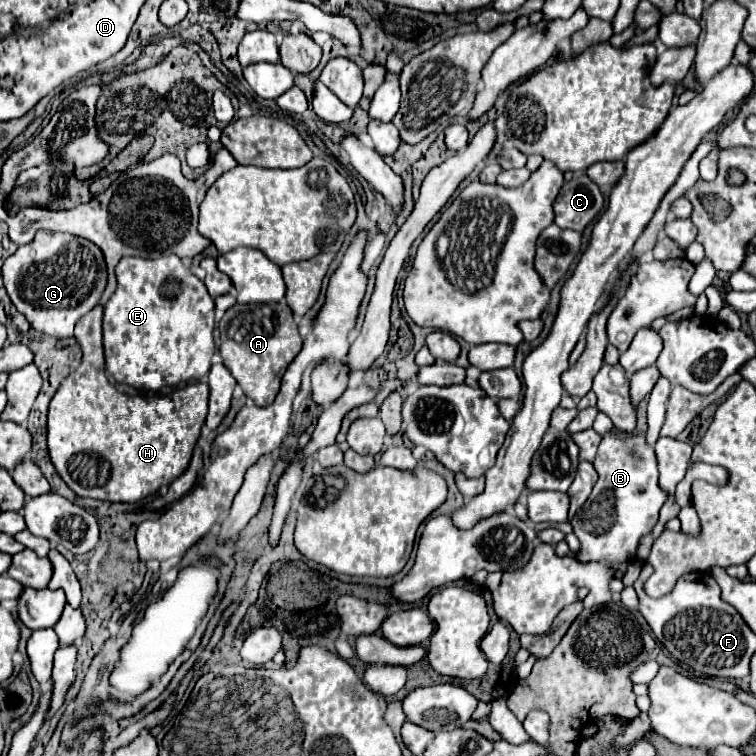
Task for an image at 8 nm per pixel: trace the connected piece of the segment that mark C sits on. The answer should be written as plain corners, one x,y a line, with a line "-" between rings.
577,173
559,191
553,205
555,223
563,229
583,231
603,211
603,205
605,199
599,187
585,173

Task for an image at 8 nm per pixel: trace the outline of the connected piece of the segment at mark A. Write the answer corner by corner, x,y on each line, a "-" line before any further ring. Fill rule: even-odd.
285,301
279,303
235,303
219,321
221,331
221,347
219,353
223,363
233,373
237,385
243,393
259,407
267,407
275,401
281,377
287,365
301,351
301,335
297,331
297,323
293,321
291,309

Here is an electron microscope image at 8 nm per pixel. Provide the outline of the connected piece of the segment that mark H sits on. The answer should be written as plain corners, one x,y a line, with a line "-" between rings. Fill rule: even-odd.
97,305
95,309
91,309
91,313
83,315
81,321
75,325
75,339
81,345
83,361
67,379
63,379
55,397
51,399
49,419
47,419
49,457
59,477
67,483
67,487
75,495
111,501
111,503
135,503
153,495
161,485
173,483
187,469
193,455
193,447
205,423
209,385
203,381
197,381
169,395
131,397
131,395
119,393
107,381
107,375
105,375
101,319
103,319
103,307
-
99,463
109,463
107,475
101,473

